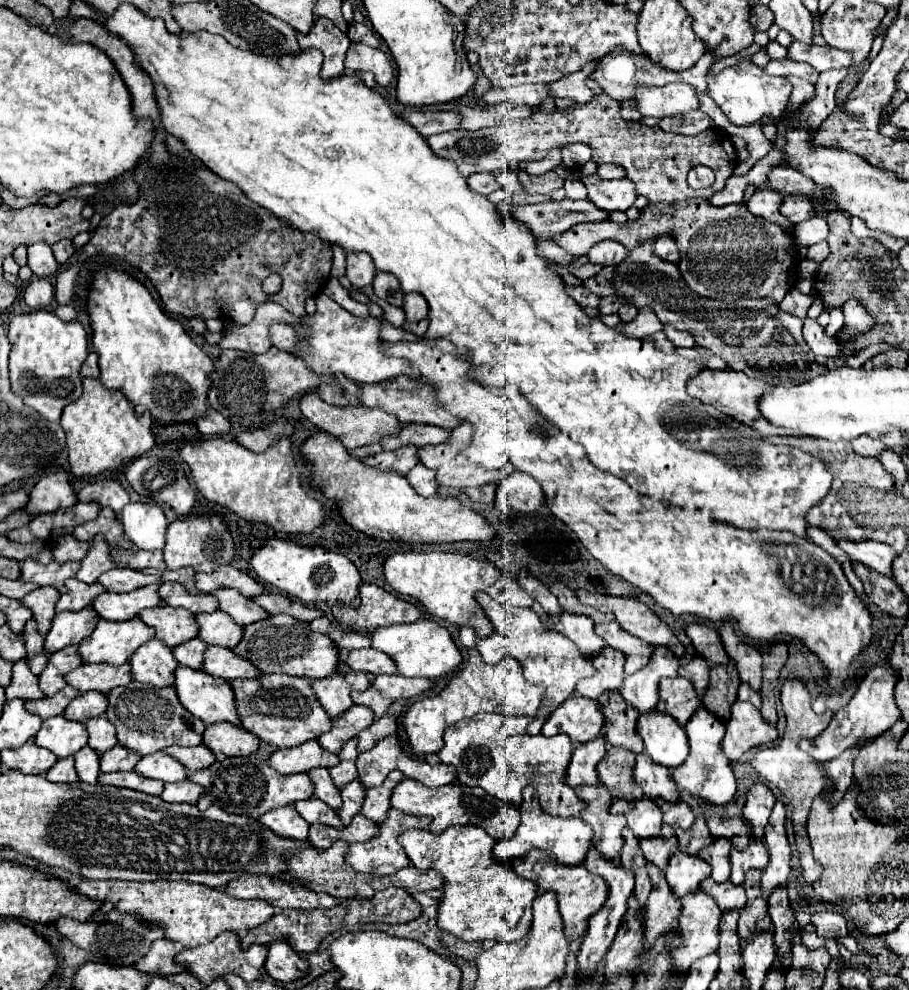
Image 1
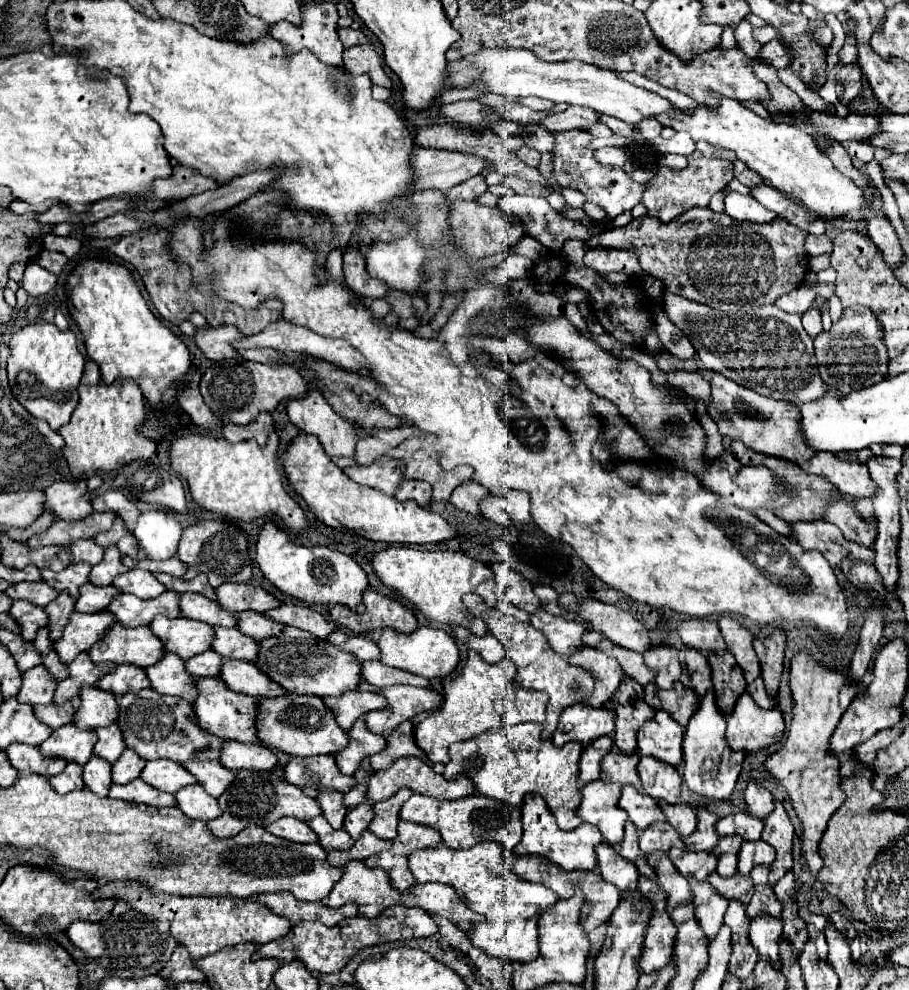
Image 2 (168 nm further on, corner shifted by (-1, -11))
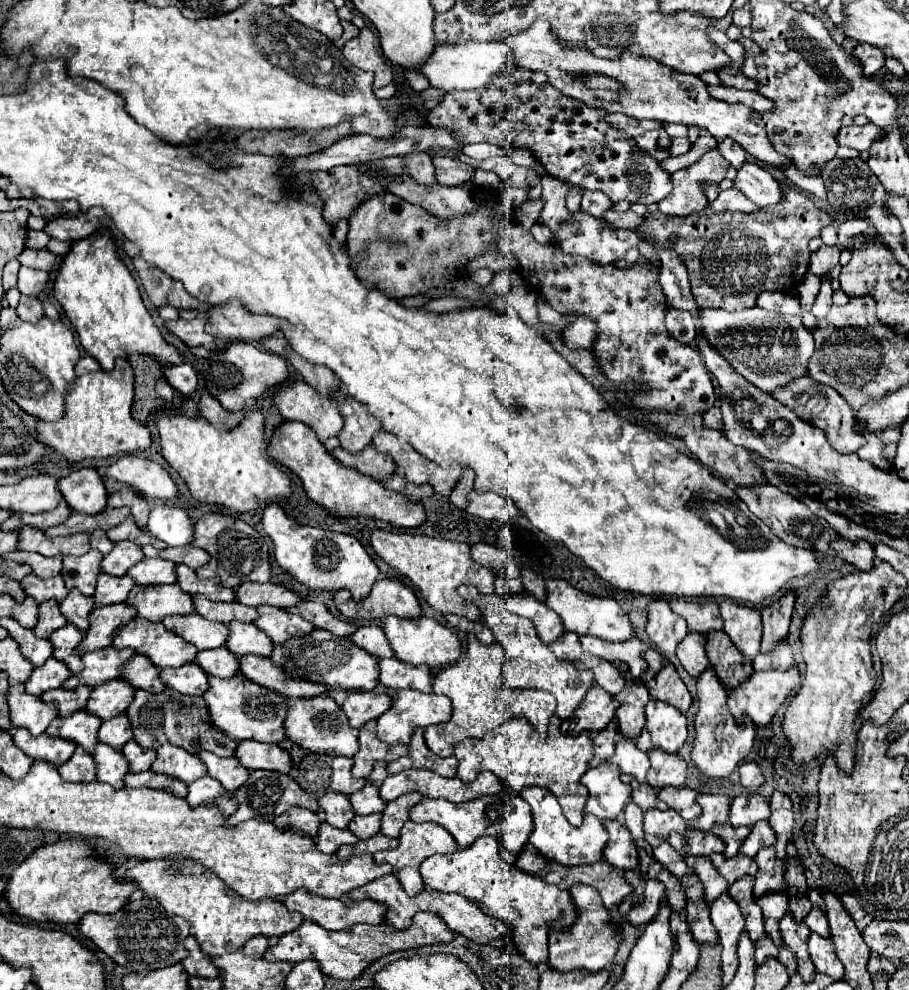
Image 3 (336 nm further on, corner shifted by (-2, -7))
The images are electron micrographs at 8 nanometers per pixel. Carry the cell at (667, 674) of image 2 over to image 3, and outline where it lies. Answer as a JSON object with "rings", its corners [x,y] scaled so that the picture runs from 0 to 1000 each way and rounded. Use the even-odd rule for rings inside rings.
{"rings":[[[716,605],[712,609],[712,641],[721,656],[740,660],[756,641],[756,629],[738,617],[734,605]]]}

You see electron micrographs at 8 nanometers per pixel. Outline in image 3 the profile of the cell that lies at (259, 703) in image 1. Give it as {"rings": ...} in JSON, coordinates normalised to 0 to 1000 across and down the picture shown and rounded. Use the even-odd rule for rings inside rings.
{"rings":[[[362,702],[342,704],[342,706],[320,704],[320,706],[316,706],[316,712],[318,712],[318,722],[314,726],[314,738],[322,751],[331,753],[333,757],[338,757],[342,761],[380,763],[380,765],[388,765],[393,761],[395,736],[388,736],[384,732],[380,720],[371,714],[371,710],[366,710],[366,706]]]}

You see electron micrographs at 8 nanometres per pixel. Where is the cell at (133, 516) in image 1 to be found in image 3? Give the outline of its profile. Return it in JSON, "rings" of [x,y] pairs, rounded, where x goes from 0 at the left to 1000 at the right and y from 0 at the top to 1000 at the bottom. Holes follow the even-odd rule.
{"rings":[[[173,510],[168,512],[162,528],[162,536],[173,544],[182,546],[186,553],[199,553],[212,548],[215,530],[204,518],[204,514],[193,510]]]}

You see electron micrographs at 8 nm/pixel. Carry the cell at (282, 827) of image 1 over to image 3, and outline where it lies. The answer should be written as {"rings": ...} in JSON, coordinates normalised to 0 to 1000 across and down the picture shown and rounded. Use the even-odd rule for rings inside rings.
{"rings":[[[320,815],[318,819],[314,819],[311,823],[307,823],[303,827],[305,835],[325,835],[331,837],[338,845],[347,845],[353,833],[353,827],[349,821],[333,817],[333,815]]]}

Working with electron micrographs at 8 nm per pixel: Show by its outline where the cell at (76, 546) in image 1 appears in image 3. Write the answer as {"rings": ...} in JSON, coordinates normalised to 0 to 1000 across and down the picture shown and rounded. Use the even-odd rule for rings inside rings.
{"rings":[[[102,536],[100,538],[100,553],[111,555],[111,559],[118,561],[127,553],[127,546],[122,546],[116,536]]]}

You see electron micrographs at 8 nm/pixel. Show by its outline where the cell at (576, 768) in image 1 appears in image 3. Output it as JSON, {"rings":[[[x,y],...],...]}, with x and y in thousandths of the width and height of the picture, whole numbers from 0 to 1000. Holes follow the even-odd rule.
{"rings":[[[672,728],[652,746],[652,751],[655,751],[655,765],[652,765],[652,769],[650,769],[648,775],[655,775],[655,773],[663,771],[666,767],[670,767],[674,763],[674,759],[677,759],[677,748],[679,748],[679,730]]]}

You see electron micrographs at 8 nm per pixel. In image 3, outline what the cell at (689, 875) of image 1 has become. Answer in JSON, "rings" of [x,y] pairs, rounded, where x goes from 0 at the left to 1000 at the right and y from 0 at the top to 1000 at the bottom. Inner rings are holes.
{"rings":[[[756,837],[754,843],[738,841],[736,852],[743,860],[754,864],[782,864],[782,862],[795,862],[798,852],[784,841],[784,839],[769,839],[769,837]]]}

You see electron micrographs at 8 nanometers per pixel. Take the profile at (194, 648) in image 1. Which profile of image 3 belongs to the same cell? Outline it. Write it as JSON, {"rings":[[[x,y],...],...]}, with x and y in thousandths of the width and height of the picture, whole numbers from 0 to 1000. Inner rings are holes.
{"rings":[[[248,654],[219,658],[215,670],[237,684],[256,684],[263,678],[263,664]]]}

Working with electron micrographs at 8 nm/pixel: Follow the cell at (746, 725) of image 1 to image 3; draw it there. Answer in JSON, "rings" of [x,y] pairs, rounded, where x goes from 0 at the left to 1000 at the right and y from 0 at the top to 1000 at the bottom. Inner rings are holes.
{"rings":[[[870,672],[866,678],[853,678],[853,676],[833,678],[820,690],[815,690],[813,694],[802,696],[802,700],[800,700],[802,718],[811,726],[811,730],[817,730],[817,722],[822,722],[833,736],[839,736],[839,734],[844,734],[848,730],[850,722],[864,710],[864,706],[868,704],[868,700],[872,698],[872,694],[879,692],[879,688],[881,686],[879,686],[877,672]]]}

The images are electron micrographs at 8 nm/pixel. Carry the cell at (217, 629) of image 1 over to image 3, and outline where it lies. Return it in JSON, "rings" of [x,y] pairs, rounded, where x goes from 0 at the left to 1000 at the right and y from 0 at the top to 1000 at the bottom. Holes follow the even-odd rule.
{"rings":[[[256,627],[252,631],[254,639],[250,645],[250,656],[254,660],[259,660],[261,664],[265,662],[292,662],[296,664],[300,660],[300,649],[298,645],[283,635],[278,629],[265,629],[265,627]]]}

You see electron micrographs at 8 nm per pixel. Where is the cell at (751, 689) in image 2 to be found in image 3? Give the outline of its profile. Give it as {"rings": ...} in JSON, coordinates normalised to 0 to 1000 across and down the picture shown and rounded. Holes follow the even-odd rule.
{"rings":[[[859,645],[850,658],[846,660],[835,660],[833,666],[828,666],[828,676],[831,678],[844,678],[844,676],[864,676],[872,670],[872,656],[866,645]]]}

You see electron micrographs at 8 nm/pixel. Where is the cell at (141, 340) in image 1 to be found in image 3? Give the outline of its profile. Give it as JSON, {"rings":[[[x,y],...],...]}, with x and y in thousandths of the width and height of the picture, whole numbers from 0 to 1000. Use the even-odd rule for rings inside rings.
{"rings":[[[120,231],[78,245],[76,256],[65,270],[58,298],[69,310],[78,328],[85,332],[89,348],[109,365],[113,375],[124,373],[124,363],[142,361],[146,357],[173,359],[179,369],[201,367],[197,355],[188,351],[179,342],[177,334],[168,328],[168,322],[155,304],[149,282],[135,264],[129,262],[129,252]]]}

